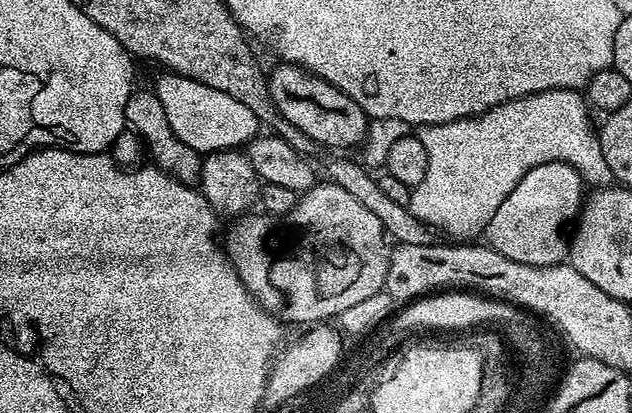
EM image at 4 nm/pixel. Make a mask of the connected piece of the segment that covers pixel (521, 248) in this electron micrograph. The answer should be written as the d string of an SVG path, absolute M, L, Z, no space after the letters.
M546 162L542 166L534 166L522 178L522 182L518 182L518 186L506 194L502 206L498 206L494 218L490 218L484 227L486 243L498 254L526 266L565 263L570 252L566 233L579 217L585 199L586 185L574 166L566 162Z

